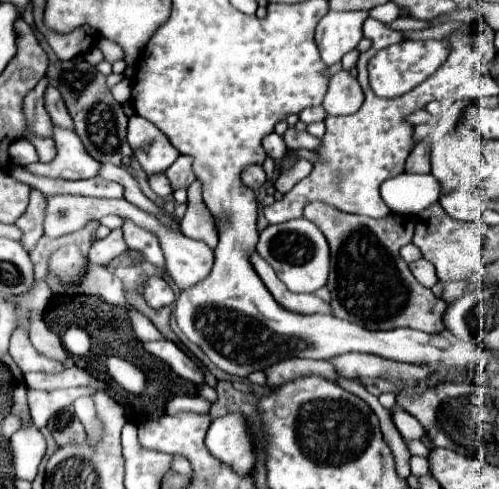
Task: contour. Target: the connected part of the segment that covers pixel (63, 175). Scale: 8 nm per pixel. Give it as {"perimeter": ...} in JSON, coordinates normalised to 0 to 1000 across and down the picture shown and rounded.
{"perimeter":[[[108,260],[108,288],[116,317],[100,333],[68,333],[56,337],[56,350],[84,362],[120,362],[120,366],[180,366],[196,358],[204,342],[192,333],[168,305],[156,276],[120,260]]]}

